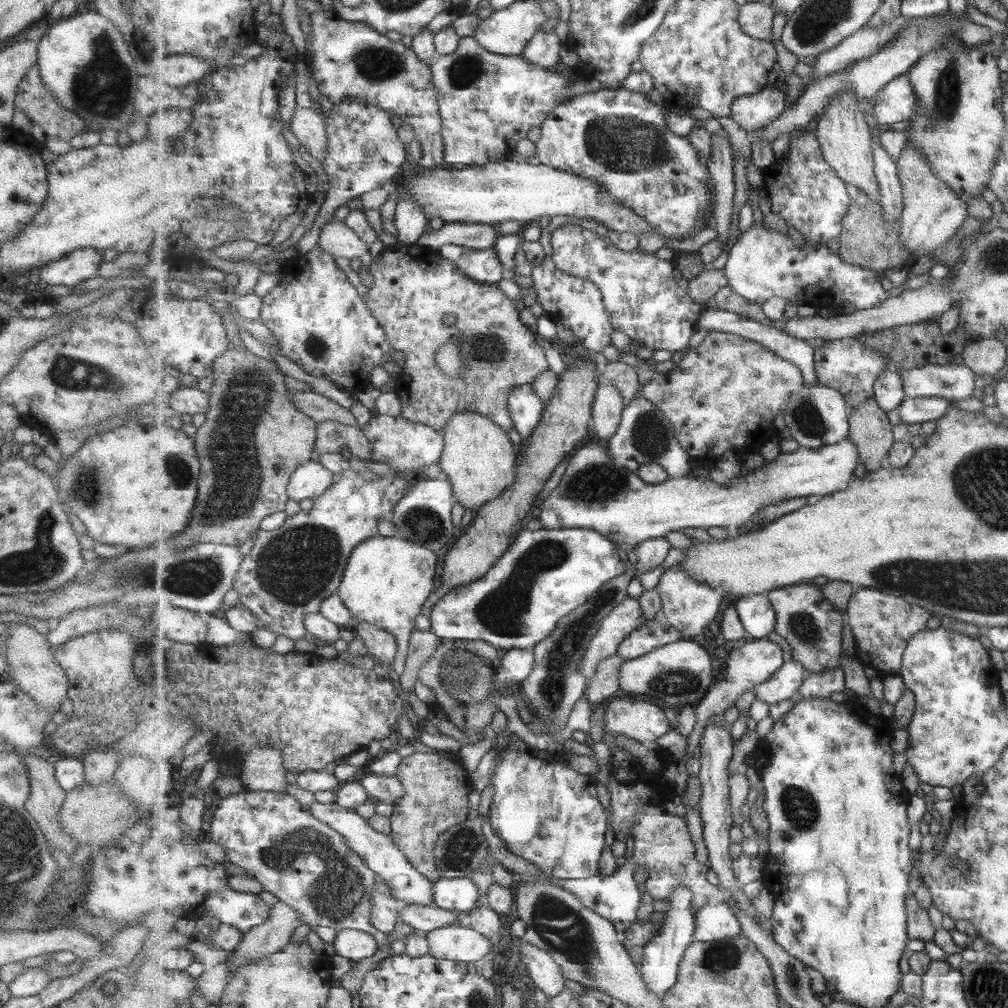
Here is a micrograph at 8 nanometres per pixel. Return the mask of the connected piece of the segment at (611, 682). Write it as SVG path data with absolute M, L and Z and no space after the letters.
M620 655L605 658L599 666L595 676L588 680L584 698L591 704L600 706L609 699L621 695L620 674L621 666L625 664L625 659Z

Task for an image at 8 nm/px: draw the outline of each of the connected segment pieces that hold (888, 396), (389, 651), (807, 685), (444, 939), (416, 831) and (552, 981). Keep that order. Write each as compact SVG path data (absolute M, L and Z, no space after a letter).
M889 368L881 373L874 387L874 399L885 412L900 408L907 398L899 370Z
M364 621L359 622L352 631L355 638L361 638L361 642L365 642L368 655L384 668L392 665L393 660L397 659L399 647L397 638L393 634L389 634L383 628Z
M842 668L828 669L827 671L808 674L799 690L798 699L829 698L835 692L845 690L846 674Z
M460 924L438 928L426 934L430 953L445 960L477 963L491 952L491 941L481 932Z
M443 750L406 756L396 777L403 784L404 795L396 802L390 817L391 836L423 876L433 883L438 882L441 872L434 850L439 839L451 827L474 815L469 802L469 794L474 790L471 778L456 753Z
M527 942L518 945L518 952L521 962L526 964L533 982L549 1000L559 996L570 986L567 985L570 982L567 980L562 966L550 952Z

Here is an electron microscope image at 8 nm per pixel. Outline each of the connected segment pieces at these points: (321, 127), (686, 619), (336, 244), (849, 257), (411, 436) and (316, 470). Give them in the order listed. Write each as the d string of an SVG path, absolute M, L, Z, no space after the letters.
M296 107L290 120L290 129L310 155L319 162L327 157L330 138L327 138L325 119L317 107Z
M669 567L657 586L662 599L662 619L667 620L685 637L696 637L707 632L707 628L721 612L721 604L726 594L719 589L707 586L705 581L692 577L683 567Z
M334 220L322 228L317 243L327 254L346 259L358 258L369 254L369 245L359 235L340 220Z
M861 189L852 190L852 203L844 219L844 231L840 236L839 255L843 261L855 266L862 266L880 272L895 266L907 266L904 255L909 255L901 245L900 226L901 219L887 222L878 200L871 200Z
M379 414L371 416L363 431L373 447L371 462L384 462L394 468L393 472L413 478L417 478L421 468L433 464L439 465L446 447L443 433L435 430L431 425L416 423L403 416Z
M309 461L302 464L291 477L288 492L290 498L297 502L314 500L325 494L325 491L333 484L333 472L327 470L319 461Z

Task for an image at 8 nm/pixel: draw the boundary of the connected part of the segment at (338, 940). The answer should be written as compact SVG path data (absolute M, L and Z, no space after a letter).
M345 929L337 932L333 942L335 953L352 962L371 958L378 949L377 939L366 932Z

